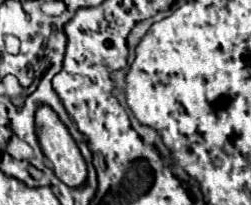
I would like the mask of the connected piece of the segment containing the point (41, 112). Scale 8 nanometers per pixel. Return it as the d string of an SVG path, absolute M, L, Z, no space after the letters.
M39 105L35 111L37 141L43 155L51 161L55 175L69 187L81 187L87 179L87 167L77 143L49 105Z

